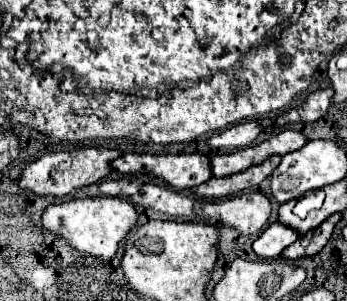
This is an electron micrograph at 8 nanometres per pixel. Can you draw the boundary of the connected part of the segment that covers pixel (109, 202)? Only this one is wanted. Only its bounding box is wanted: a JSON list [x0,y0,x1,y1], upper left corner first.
[42,197,138,261]

